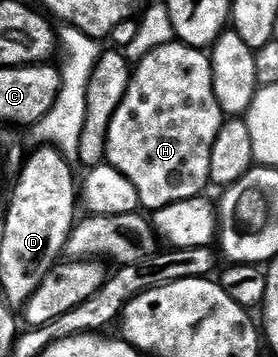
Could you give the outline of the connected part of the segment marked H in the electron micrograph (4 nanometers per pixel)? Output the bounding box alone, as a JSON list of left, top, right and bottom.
[107,39,226,211]

